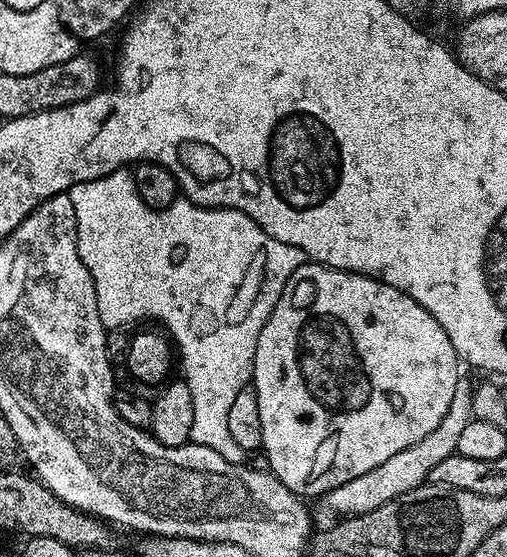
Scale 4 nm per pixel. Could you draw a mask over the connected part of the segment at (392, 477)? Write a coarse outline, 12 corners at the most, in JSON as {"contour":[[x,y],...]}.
{"contour":[[468,375],[438,427],[386,463],[323,494],[337,518],[406,495],[456,452],[473,421]]}

